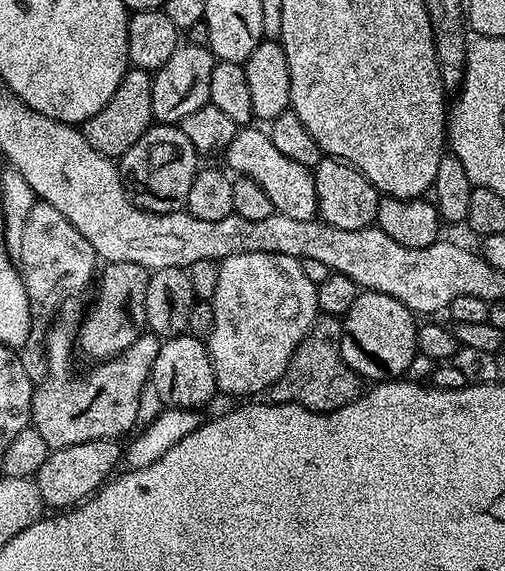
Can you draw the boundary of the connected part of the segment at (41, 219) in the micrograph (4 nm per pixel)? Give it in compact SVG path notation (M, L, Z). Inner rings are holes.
M36 202L29 210L25 230L22 233L21 254L18 268L23 275L26 294L30 298L30 310L37 321L57 315L56 307L63 300L76 296L88 283L91 285L98 270L98 257L94 246L74 230L74 222L54 210L54 206Z

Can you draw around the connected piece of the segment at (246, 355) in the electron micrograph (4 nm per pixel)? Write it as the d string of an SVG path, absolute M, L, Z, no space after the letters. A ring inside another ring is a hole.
M247 252L219 261L218 290L211 300L214 312L212 329L206 337L210 362L214 368L216 387L221 393L252 398L255 392L267 393L286 370L294 350L306 338L318 319L316 286L306 278L300 261L286 254Z

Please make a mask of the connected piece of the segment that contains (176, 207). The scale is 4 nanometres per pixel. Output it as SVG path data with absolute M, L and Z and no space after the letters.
M153 123L152 127L146 130L146 134L142 134L142 138L138 138L138 142L134 142L134 146L130 146L130 150L126 150L126 154L119 157L120 180L134 206L147 212L178 212L188 207L190 182L194 182L198 171L196 160L198 161L198 154L194 146L190 146L190 138L182 134L179 126Z

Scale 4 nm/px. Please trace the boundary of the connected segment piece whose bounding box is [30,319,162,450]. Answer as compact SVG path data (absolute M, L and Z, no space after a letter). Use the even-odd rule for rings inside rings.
M59 320L55 321L57 324L49 330L44 340L48 380L41 384L39 381L32 393L31 427L42 434L52 450L74 446L75 443L94 442L95 439L116 440L120 436L127 437L137 427L140 395L144 387L149 387L152 367L162 343L161 337L142 334L122 354L92 366L96 368L89 370L85 380L72 380L72 348L74 352L78 344L78 328L75 323L72 325Z

